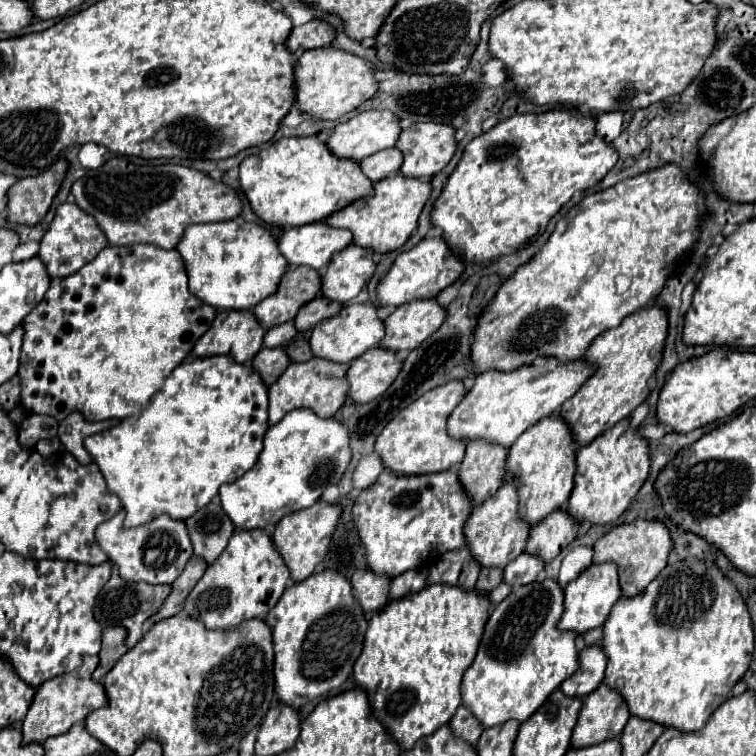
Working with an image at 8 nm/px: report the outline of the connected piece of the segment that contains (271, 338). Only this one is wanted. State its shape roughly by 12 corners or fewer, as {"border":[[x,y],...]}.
{"border":[[294,319],[272,327],[264,347],[288,345],[298,335]]}

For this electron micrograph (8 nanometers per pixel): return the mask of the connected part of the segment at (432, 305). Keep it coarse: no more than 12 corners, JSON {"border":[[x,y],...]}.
{"border":[[436,299],[404,303],[380,347],[412,351],[446,319]]}

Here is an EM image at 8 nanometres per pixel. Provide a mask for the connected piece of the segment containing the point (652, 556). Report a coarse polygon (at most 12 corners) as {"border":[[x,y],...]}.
{"border":[[658,519],[610,527],[594,563],[618,565],[634,597],[668,565],[672,537]]}

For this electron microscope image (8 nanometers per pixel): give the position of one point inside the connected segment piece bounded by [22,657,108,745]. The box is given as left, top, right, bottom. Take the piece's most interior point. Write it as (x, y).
(67, 699)

